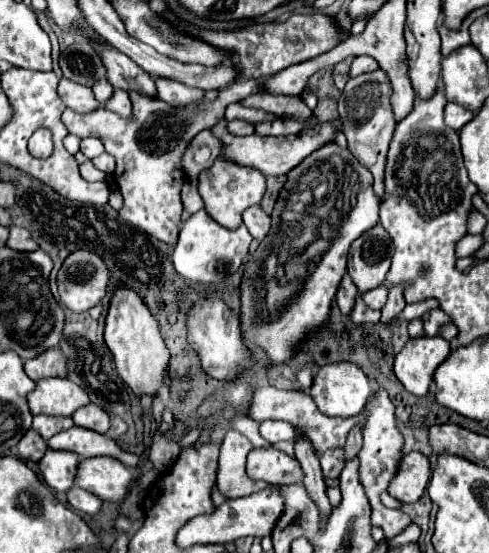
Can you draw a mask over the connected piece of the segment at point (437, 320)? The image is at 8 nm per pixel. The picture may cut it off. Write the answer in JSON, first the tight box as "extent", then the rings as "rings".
{"extent":[424,309,452,337],"rings":[[[434,309],[430,313],[426,313],[424,317],[424,325],[426,325],[426,335],[428,337],[438,337],[440,335],[440,329],[444,325],[452,323],[450,317],[446,317],[446,313],[442,313],[442,309]]]}

